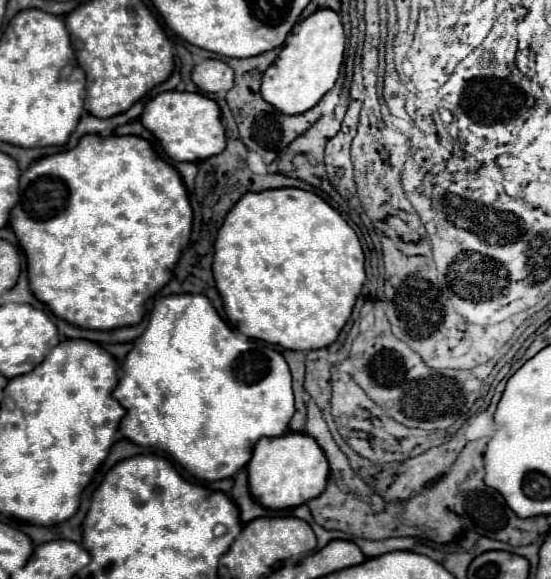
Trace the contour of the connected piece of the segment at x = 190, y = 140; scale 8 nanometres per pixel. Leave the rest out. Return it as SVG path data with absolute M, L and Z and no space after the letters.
M159 93L145 105L141 113L141 123L161 141L165 153L173 161L203 161L225 149L225 129L221 125L219 105L201 93Z

